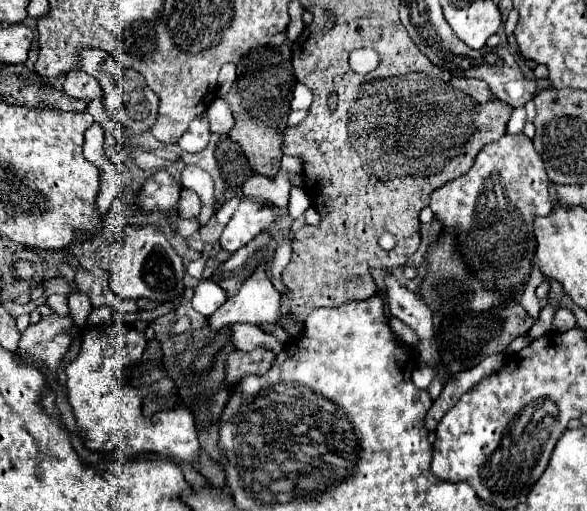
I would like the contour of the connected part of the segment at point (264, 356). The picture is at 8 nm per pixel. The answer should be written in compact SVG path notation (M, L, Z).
M257 348L253 352L235 350L229 354L229 360L227 360L227 380L233 386L237 386L237 382L243 376L249 376L249 374L263 376L271 368L273 360L275 360L275 354L265 348Z

